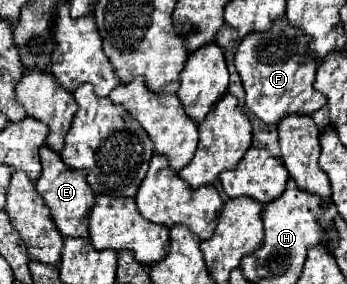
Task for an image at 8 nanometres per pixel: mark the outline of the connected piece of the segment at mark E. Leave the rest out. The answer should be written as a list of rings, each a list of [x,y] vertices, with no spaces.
[[[47,145],[41,147],[41,177],[37,179],[37,191],[45,199],[47,207],[51,209],[51,217],[59,229],[61,235],[65,237],[89,237],[89,211],[95,205],[95,195],[91,187],[87,187],[87,175],[83,171],[71,171],[71,167],[65,167],[61,155],[51,151]]]

